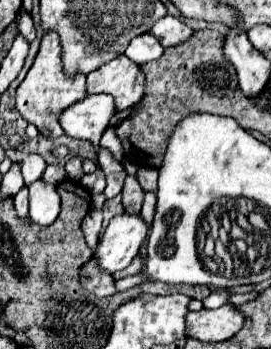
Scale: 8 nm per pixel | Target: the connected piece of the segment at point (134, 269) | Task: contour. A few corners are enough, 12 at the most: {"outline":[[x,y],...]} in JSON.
{"outline":[[141,255],[127,269],[115,273],[113,279],[139,275],[143,269]]}

